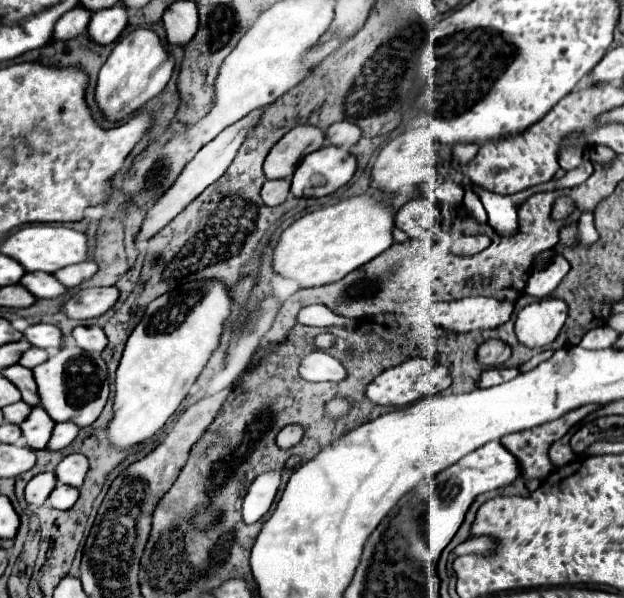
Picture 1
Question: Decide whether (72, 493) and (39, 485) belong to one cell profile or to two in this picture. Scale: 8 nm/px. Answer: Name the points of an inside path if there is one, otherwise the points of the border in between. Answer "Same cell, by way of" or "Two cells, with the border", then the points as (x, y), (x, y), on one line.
Two cells, with the border (46, 504), (48, 501), (48, 496), (50, 496), (52, 490), (54, 490), (54, 488), (56, 488), (56, 486), (59, 483)

